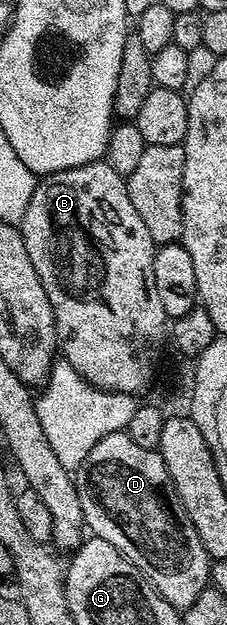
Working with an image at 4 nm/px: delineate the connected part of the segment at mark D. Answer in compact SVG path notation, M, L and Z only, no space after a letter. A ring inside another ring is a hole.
M115 431L102 437L102 441L90 449L86 461L75 472L74 480L87 530L97 539L110 541L110 545L114 545L114 549L118 549L141 571L171 607L183 609L194 605L194 601L198 601L198 593L209 586L210 560L198 537L198 529L194 529L174 489L174 481L159 450L142 449L142 445L130 441L124 431Z

